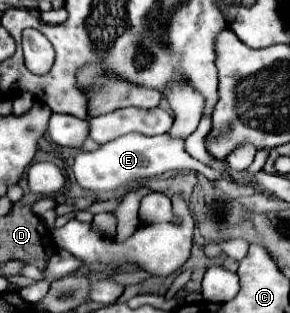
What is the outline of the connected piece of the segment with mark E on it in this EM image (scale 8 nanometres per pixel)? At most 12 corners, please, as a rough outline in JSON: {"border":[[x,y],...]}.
{"border":[[126,134],[74,158],[76,182],[110,192],[168,170],[225,179],[168,134]]}

